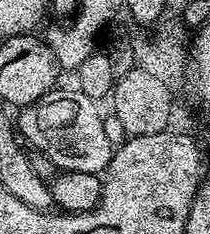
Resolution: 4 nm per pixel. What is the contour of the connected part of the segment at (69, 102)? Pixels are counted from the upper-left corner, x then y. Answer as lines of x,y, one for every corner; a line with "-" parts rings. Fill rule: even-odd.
71,89
51,90
36,104
23,107
16,118
17,131
31,149
51,160
61,171
103,173
112,159
114,142
112,146
107,130
98,120
97,101

